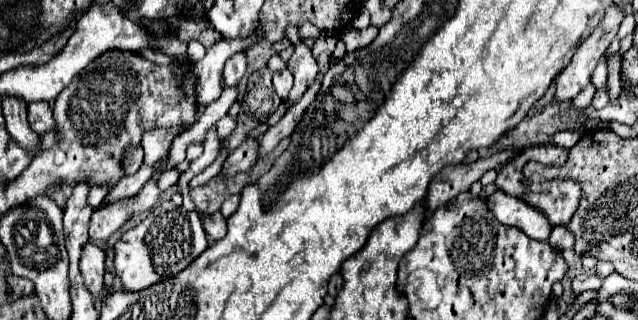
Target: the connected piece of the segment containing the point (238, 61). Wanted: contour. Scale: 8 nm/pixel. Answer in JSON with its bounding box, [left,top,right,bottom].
[224,52,248,86]

